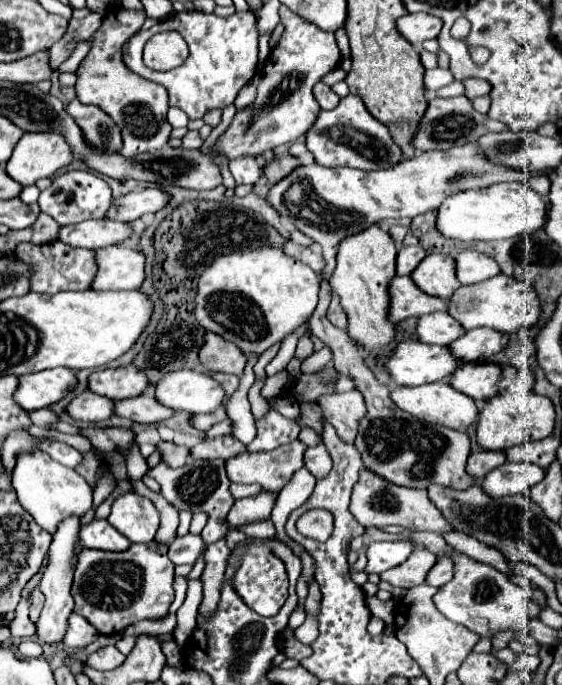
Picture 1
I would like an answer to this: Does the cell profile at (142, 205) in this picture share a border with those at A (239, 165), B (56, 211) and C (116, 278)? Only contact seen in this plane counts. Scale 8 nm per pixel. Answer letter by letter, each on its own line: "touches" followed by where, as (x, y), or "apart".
A: apart
B: touches (109, 207)
C: apart

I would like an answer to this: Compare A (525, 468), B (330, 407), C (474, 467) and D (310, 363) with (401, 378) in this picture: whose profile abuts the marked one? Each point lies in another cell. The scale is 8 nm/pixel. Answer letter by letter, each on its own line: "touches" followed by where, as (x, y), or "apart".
A: apart
B: apart
C: apart
D: apart

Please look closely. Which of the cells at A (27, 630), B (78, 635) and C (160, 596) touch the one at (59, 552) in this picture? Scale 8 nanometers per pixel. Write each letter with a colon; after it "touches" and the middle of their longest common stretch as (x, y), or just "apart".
A: touches (35, 631)
B: touches (67, 627)
C: touches (71, 585)

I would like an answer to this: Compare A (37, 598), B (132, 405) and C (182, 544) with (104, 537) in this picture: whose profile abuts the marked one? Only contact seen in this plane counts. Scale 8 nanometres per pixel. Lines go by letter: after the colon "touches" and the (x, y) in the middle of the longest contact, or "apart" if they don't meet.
A: apart
B: apart
C: apart

